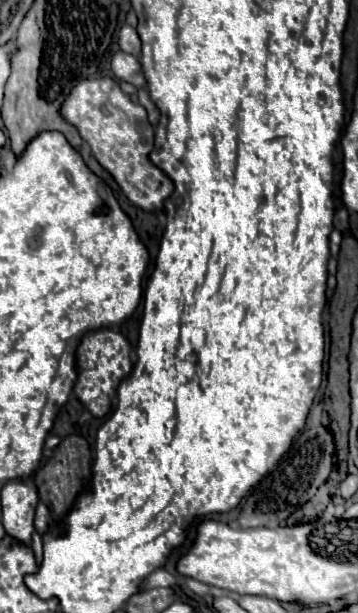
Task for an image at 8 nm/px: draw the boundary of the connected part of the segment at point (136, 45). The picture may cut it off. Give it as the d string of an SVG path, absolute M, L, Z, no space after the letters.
M129 25L121 27L119 45L121 45L121 51L135 55L135 57L141 57L141 39L133 27L129 27Z

